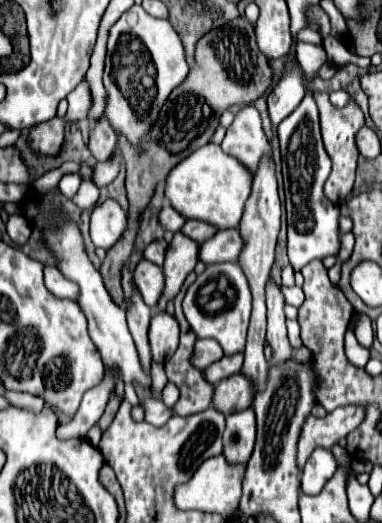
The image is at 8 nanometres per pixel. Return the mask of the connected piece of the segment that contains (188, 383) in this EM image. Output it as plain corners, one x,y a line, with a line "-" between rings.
183,317
181,343
179,343
175,355
165,363
165,371
167,371
169,381
175,383
181,391
179,401
173,407
173,411
177,415
191,415
191,413
207,409
213,403
215,385
205,383
203,371
191,365
195,341
197,341
197,335
189,327
187,319

